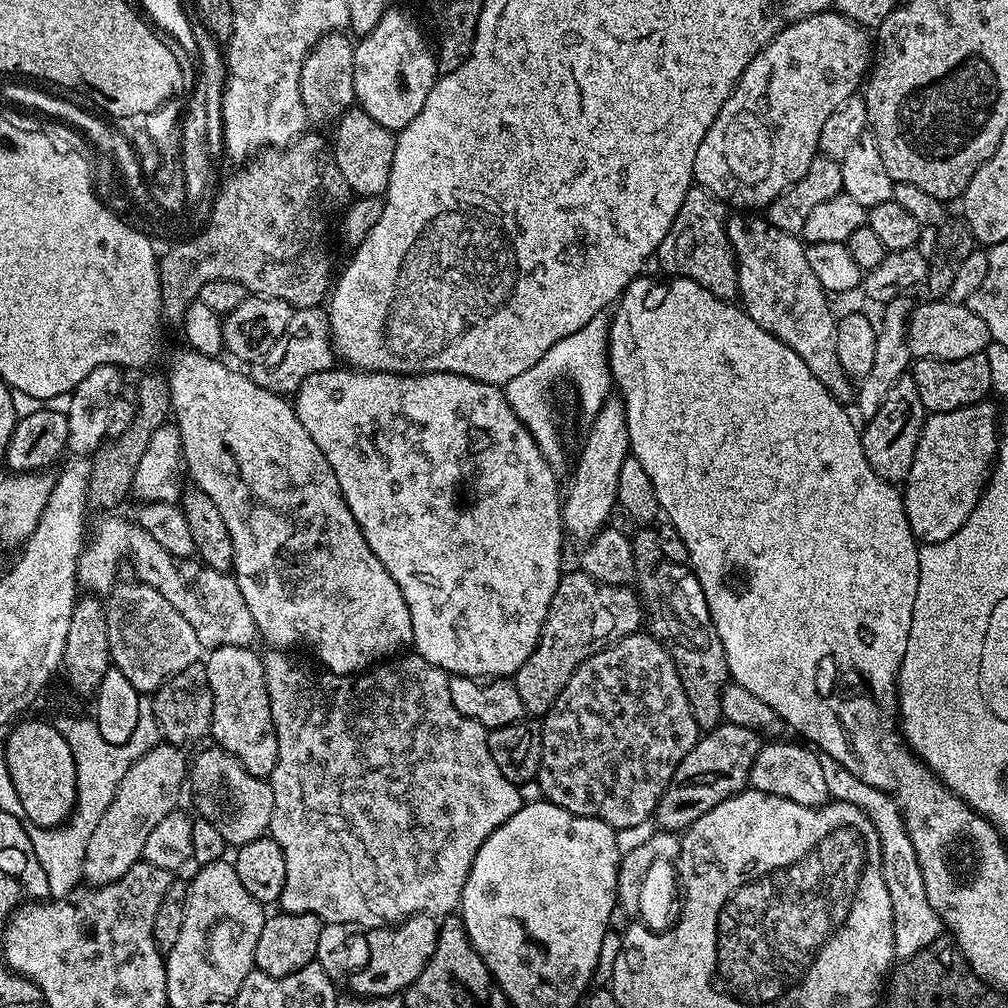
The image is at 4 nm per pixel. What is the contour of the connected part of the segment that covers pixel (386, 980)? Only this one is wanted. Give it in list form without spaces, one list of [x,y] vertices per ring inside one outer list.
[[[412,916],[401,924],[369,928],[367,933],[370,958],[363,970],[350,977],[351,991],[363,997],[394,996],[403,993],[426,970],[426,962],[430,962],[430,954],[438,946],[440,924],[434,916]]]

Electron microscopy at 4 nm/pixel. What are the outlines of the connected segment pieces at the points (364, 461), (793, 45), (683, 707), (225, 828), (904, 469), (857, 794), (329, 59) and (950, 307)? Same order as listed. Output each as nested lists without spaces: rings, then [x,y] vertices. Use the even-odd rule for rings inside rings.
[[[333,366],[327,368],[324,372],[310,374],[300,383],[300,387],[294,393],[294,407],[298,422],[302,422],[302,426],[306,426],[306,434],[310,434],[310,438],[314,438],[314,442],[318,446],[318,450],[322,450],[326,462],[330,462],[330,470],[334,470],[334,478],[338,478],[346,506],[350,506],[350,514],[354,514],[354,522],[358,522],[370,550],[374,550],[378,562],[382,562],[382,566],[386,566],[390,578],[394,578],[394,582],[398,582],[398,590],[402,590],[402,598],[406,598],[406,606],[410,610],[412,644],[418,655],[426,658],[426,662],[438,666],[442,671],[452,676],[515,677],[516,672],[522,666],[522,662],[526,662],[526,658],[530,658],[530,654],[534,654],[536,643],[540,641],[542,626],[546,622],[546,614],[550,610],[550,598],[554,598],[554,590],[558,590],[558,582],[562,575],[560,551],[564,548],[566,533],[562,515],[562,488],[561,485],[560,488],[556,485],[556,476],[552,473],[555,472],[553,465],[549,464],[548,459],[542,454],[542,450],[538,450],[534,438],[528,432],[528,427],[514,414],[514,410],[508,405],[508,399],[504,396],[503,391],[497,385],[478,382],[474,378],[466,378],[462,374],[450,374],[449,372],[418,372],[414,376],[406,376],[402,372],[365,372],[351,366]]]
[[[835,10],[819,12],[813,16],[802,18],[790,26],[786,26],[786,30],[782,30],[776,35],[754,57],[750,62],[750,66],[746,66],[746,70],[742,74],[742,78],[738,78],[730,98],[726,98],[722,110],[718,110],[718,118],[714,118],[714,126],[710,126],[710,130],[706,130],[706,138],[702,138],[702,146],[698,146],[698,155],[694,157],[695,183],[699,187],[705,188],[710,194],[714,194],[719,200],[723,200],[725,205],[732,206],[732,204],[737,204],[738,207],[744,208],[740,210],[763,209],[775,196],[782,194],[794,182],[798,182],[798,178],[802,178],[802,174],[806,174],[806,170],[810,170],[810,162],[818,154],[820,135],[822,134],[822,126],[826,122],[826,118],[830,118],[833,110],[840,103],[846,102],[846,98],[857,95],[858,89],[865,83],[868,69],[872,62],[873,51],[874,48],[870,43],[869,33],[861,25],[848,20],[845,16],[841,16]]]
[[[647,631],[633,632],[632,635],[623,636],[620,640],[615,640],[613,644],[608,645],[607,648],[603,648],[601,652],[596,652],[590,658],[586,658],[586,662],[582,662],[578,666],[578,670],[574,670],[574,674],[570,674],[570,682],[566,682],[562,694],[558,694],[554,706],[550,706],[550,710],[542,718],[542,727],[540,728],[542,754],[540,755],[540,769],[535,780],[541,784],[543,799],[570,814],[598,818],[617,830],[626,826],[638,826],[638,822],[646,822],[655,813],[656,804],[671,782],[675,768],[686,757],[686,754],[694,749],[701,735],[702,729],[698,726],[698,722],[690,710],[686,690],[682,686],[680,675],[670,654]]]
[[[211,747],[202,749],[196,757],[193,755],[190,760],[190,771],[186,780],[190,788],[192,784],[192,804],[196,807],[195,815],[201,820],[211,822],[218,829],[218,834],[222,834],[222,838],[230,846],[254,842],[254,838],[268,832],[270,818],[274,814],[272,785],[265,777],[250,774],[250,770],[246,770],[246,766],[242,766],[242,762],[238,762],[238,758],[230,755],[225,748]]]
[[[910,374],[898,378],[898,382],[890,386],[882,406],[878,406],[878,414],[867,420],[860,434],[866,462],[870,462],[874,474],[895,485],[908,479],[910,466],[914,462],[914,450],[918,446],[925,419],[922,398],[918,398],[918,386],[914,386],[914,378]]]
[[[820,756],[823,777],[826,778],[826,790],[832,800],[841,800],[847,804],[858,806],[874,824],[878,832],[880,849],[882,850],[882,878],[886,880],[889,891],[892,917],[894,918],[894,946],[896,956],[903,958],[912,956],[919,948],[930,946],[942,935],[942,921],[937,916],[934,906],[930,906],[930,898],[926,898],[926,886],[922,882],[922,874],[918,866],[918,858],[914,854],[914,846],[904,829],[904,820],[900,816],[900,807],[896,805],[888,793],[874,786],[866,786],[850,770],[846,770],[834,758]]]
[[[343,31],[325,32],[320,41],[308,52],[308,56],[302,62],[302,74],[298,78],[298,90],[300,91],[300,107],[303,115],[307,116],[313,125],[328,124],[340,119],[343,112],[353,107],[356,95],[354,94],[354,44]]]
[[[928,298],[925,304],[917,303],[908,317],[908,348],[916,360],[957,360],[970,358],[974,354],[984,352],[993,343],[990,330],[974,310],[968,308],[967,303],[956,304],[947,298]]]

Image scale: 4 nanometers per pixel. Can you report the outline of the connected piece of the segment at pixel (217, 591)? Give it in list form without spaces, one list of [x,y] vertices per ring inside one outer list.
[[[116,514],[101,515],[104,517],[96,524],[96,537],[87,541],[78,565],[79,575],[88,576],[88,590],[91,593],[111,593],[118,583],[116,571],[124,556],[129,556],[136,571],[135,579],[154,586],[154,590],[158,590],[158,594],[162,594],[162,598],[166,598],[166,602],[170,602],[170,606],[174,606],[174,610],[178,610],[178,614],[190,622],[194,634],[198,634],[201,649],[211,650],[222,646],[247,648],[253,643],[252,639],[257,639],[254,614],[250,614],[250,609],[246,607],[246,598],[242,598],[242,590],[238,590],[235,575],[201,567],[192,584],[187,584],[176,557],[162,550],[162,545],[154,542],[154,538],[150,538],[150,534],[146,534],[139,524],[112,515]]]

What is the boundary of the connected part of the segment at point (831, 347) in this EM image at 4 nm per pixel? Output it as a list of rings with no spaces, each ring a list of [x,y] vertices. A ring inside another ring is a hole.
[[[729,215],[726,227],[732,254],[736,257],[736,287],[743,315],[749,320],[758,322],[758,326],[765,334],[774,340],[779,340],[781,345],[789,348],[798,360],[806,362],[806,366],[810,366],[810,374],[814,374],[814,378],[818,378],[818,382],[822,382],[822,386],[826,386],[837,400],[847,401],[847,396],[849,399],[853,395],[854,388],[853,385],[848,385],[851,384],[850,377],[842,370],[842,362],[838,362],[837,317],[832,316],[831,310],[828,309],[828,296],[820,285],[821,277],[812,269],[812,261],[805,245],[793,233],[778,230],[778,226],[771,224],[763,215],[740,216]]]

